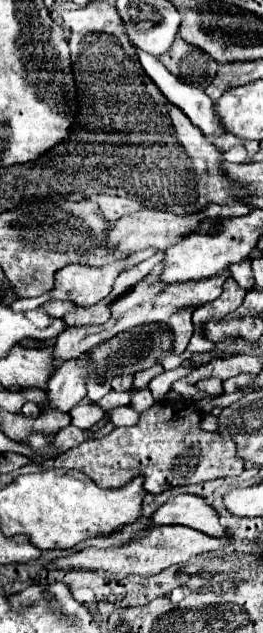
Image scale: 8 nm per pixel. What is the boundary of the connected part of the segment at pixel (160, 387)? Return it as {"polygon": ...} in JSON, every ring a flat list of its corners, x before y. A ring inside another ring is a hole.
{"polygon":[[178,367,178,369,174,369,174,371,166,371,164,375,152,379,152,383,150,383,152,397,154,397,156,401,164,401,164,395,166,395,166,391,170,389,170,383,174,383,174,379,180,379,180,377,188,375,190,371,192,371,192,367]]}

